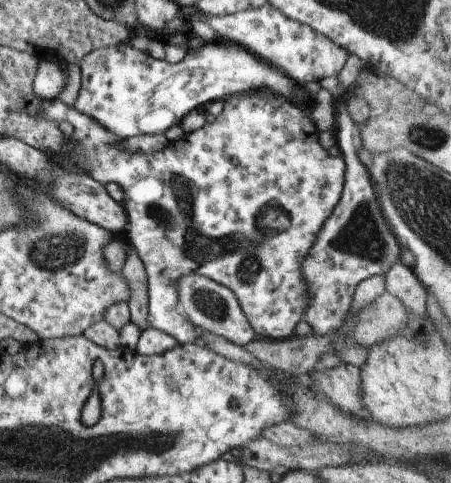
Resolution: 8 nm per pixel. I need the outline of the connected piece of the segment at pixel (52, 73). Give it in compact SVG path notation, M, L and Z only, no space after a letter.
M41 61L32 86L37 99L53 100L57 98L57 93L63 91L67 73L63 73L61 64L64 63Z

